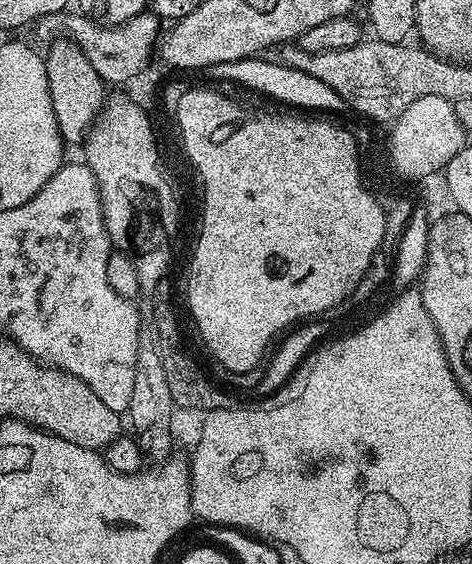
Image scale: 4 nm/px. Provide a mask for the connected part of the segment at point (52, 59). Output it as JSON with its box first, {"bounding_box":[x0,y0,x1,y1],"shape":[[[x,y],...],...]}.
{"bounding_box":[44,40,107,144],"shape":[[[68,40],[57,41],[52,43],[54,46],[50,48],[49,54],[44,55],[51,104],[55,108],[55,120],[62,139],[69,144],[80,143],[98,121],[106,105],[107,84],[97,75],[95,68],[91,68],[91,60],[87,60],[87,56],[83,56],[77,46]]]}

